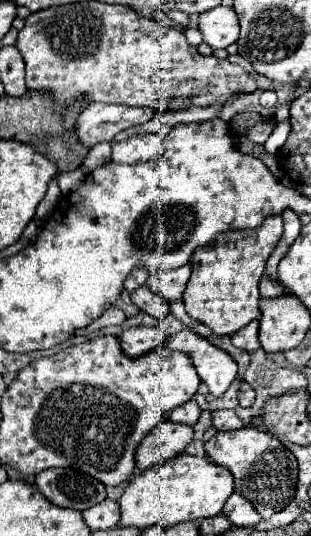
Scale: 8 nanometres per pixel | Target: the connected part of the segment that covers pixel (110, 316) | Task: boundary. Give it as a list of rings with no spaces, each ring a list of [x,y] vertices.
[[[111,306],[107,312],[103,312],[103,316],[101,318],[97,318],[97,320],[91,323],[91,326],[87,326],[81,330],[77,330],[75,332],[76,336],[86,335],[95,330],[99,330],[99,328],[103,328],[103,326],[113,326],[113,324],[121,324],[125,320],[125,312],[121,310],[121,308],[117,308],[117,306]]]

